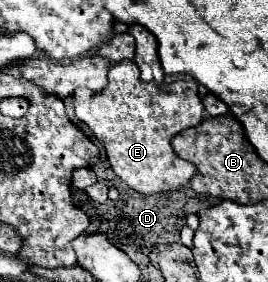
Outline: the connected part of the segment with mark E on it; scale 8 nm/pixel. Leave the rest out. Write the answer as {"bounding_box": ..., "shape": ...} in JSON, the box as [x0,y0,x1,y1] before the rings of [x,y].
{"bounding_box":[73,61,205,195],"shape":[[[121,61],[109,69],[109,85],[103,91],[93,93],[89,89],[77,89],[73,93],[73,105],[77,119],[103,143],[115,175],[137,193],[155,195],[179,189],[193,179],[195,165],[175,155],[171,139],[199,125],[205,117],[195,81],[167,85],[143,83],[139,79],[139,67],[133,61]]]}

